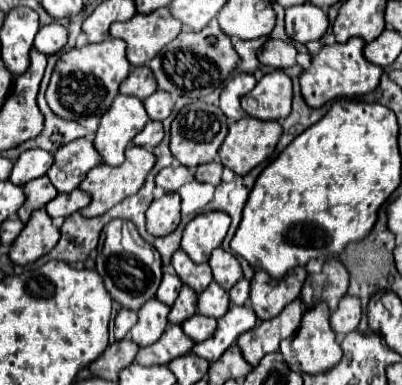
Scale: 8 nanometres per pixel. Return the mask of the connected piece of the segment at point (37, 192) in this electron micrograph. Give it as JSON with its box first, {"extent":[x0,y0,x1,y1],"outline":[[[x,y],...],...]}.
{"extent":[17,175,59,223],"outline":[[[47,175],[25,183],[25,185],[23,185],[23,191],[25,191],[25,197],[27,197],[27,199],[25,199],[25,203],[19,207],[19,211],[17,211],[17,215],[19,215],[19,219],[21,219],[23,223],[29,221],[29,217],[31,217],[31,213],[33,213],[35,209],[45,207],[45,205],[47,205],[51,199],[55,199],[57,193],[59,193],[59,191],[53,187],[53,183],[49,181]]]}

